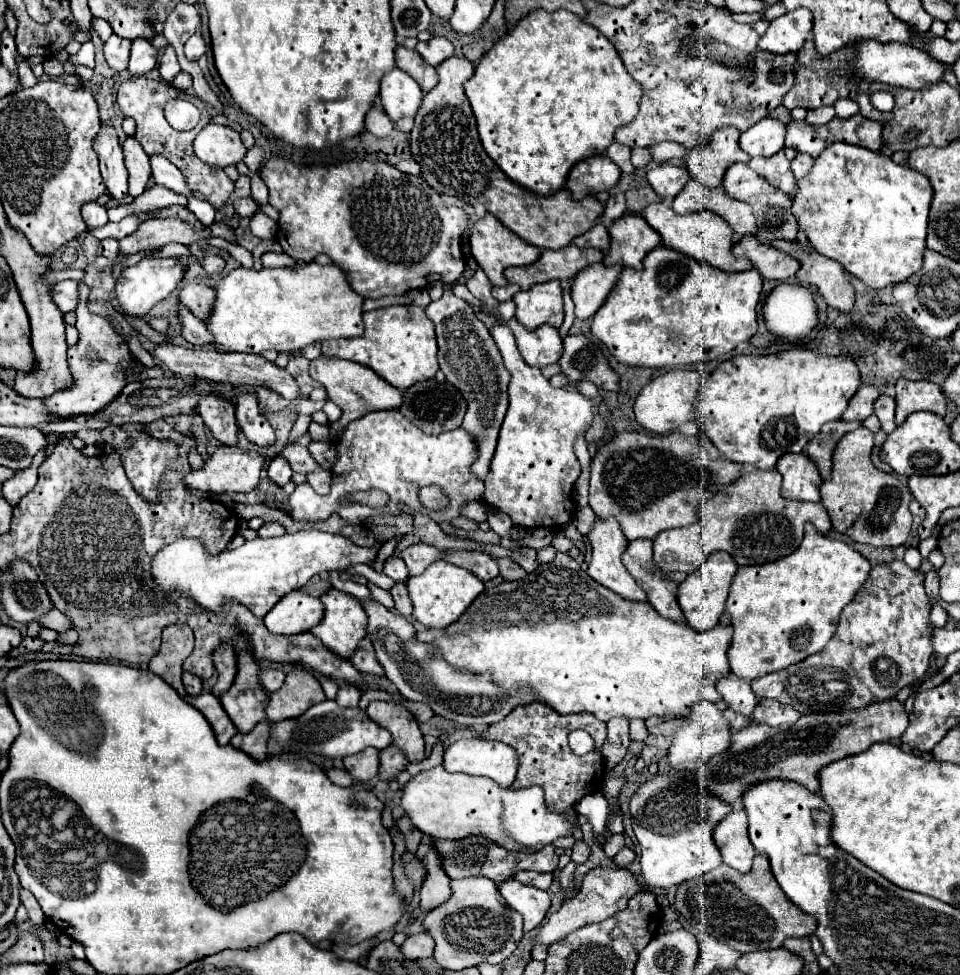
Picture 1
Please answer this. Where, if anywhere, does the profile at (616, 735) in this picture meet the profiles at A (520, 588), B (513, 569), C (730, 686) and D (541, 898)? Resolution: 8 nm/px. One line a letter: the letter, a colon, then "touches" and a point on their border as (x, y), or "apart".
A: touches (618, 716)
B: apart
C: apart
D: apart

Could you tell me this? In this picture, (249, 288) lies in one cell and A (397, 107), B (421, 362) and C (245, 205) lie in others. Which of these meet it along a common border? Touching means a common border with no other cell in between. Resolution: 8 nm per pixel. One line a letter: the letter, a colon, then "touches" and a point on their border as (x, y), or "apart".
A: apart
B: touches (349, 337)
C: apart

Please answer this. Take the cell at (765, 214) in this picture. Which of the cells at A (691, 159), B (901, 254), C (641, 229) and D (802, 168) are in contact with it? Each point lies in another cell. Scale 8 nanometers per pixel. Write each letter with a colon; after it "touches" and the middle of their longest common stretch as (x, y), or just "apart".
A: touches (728, 166)
B: touches (792, 214)
C: apart
D: apart

